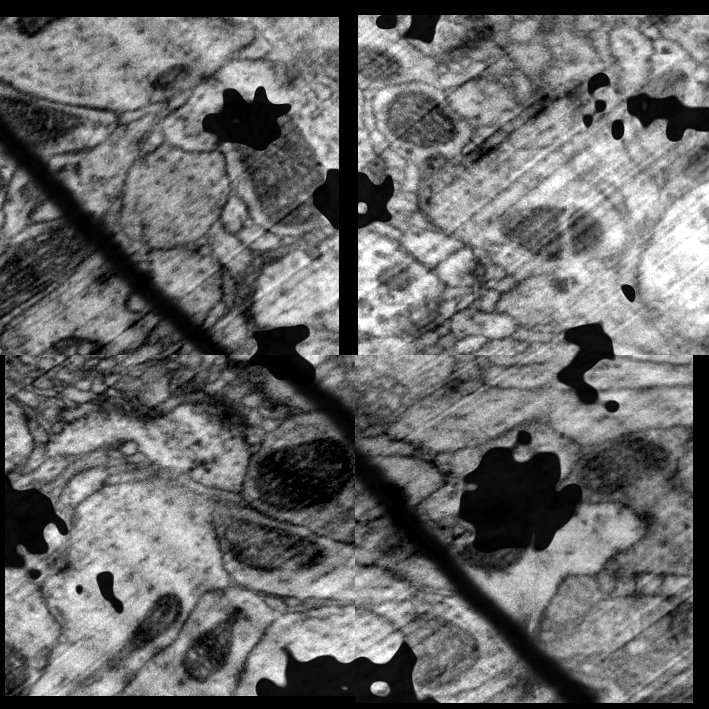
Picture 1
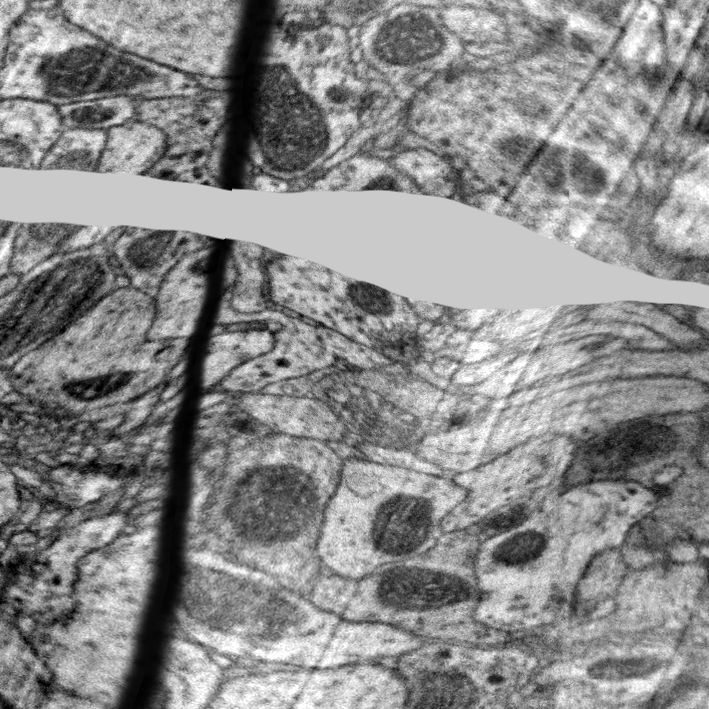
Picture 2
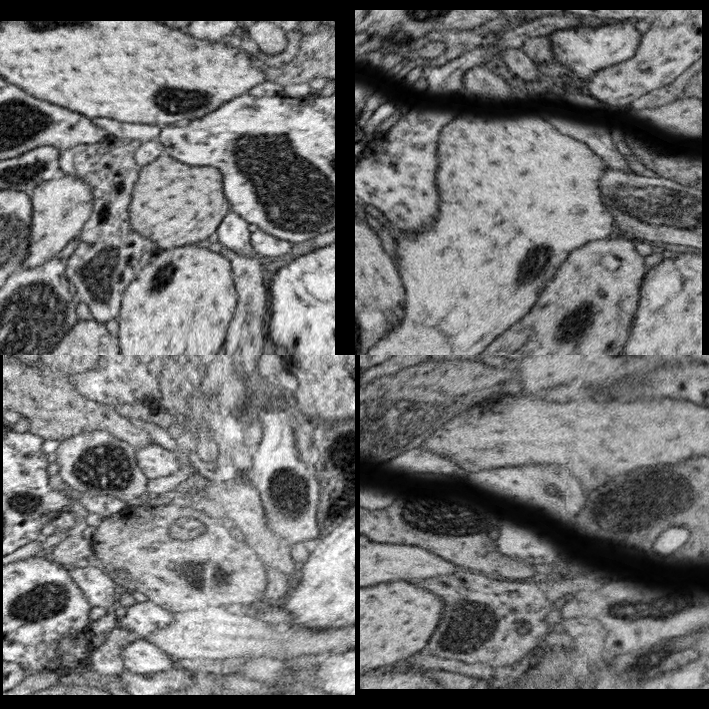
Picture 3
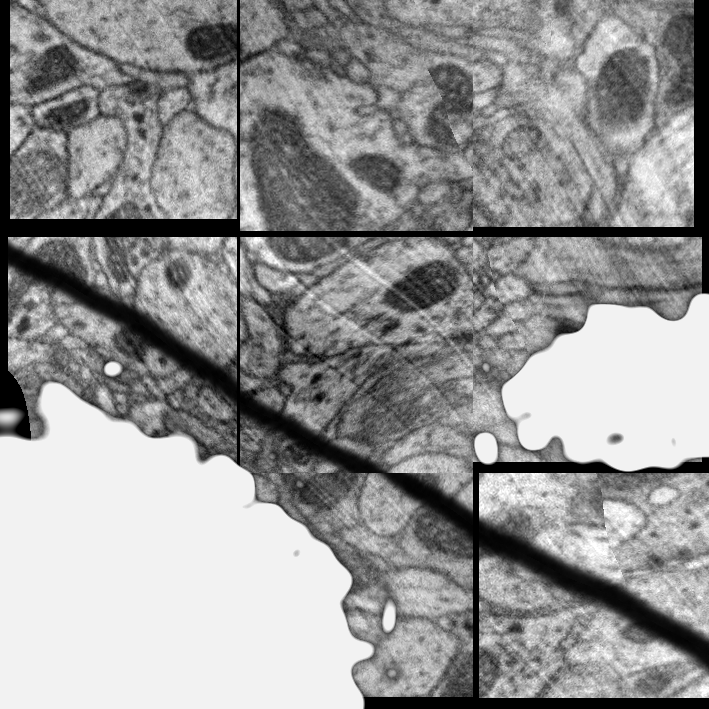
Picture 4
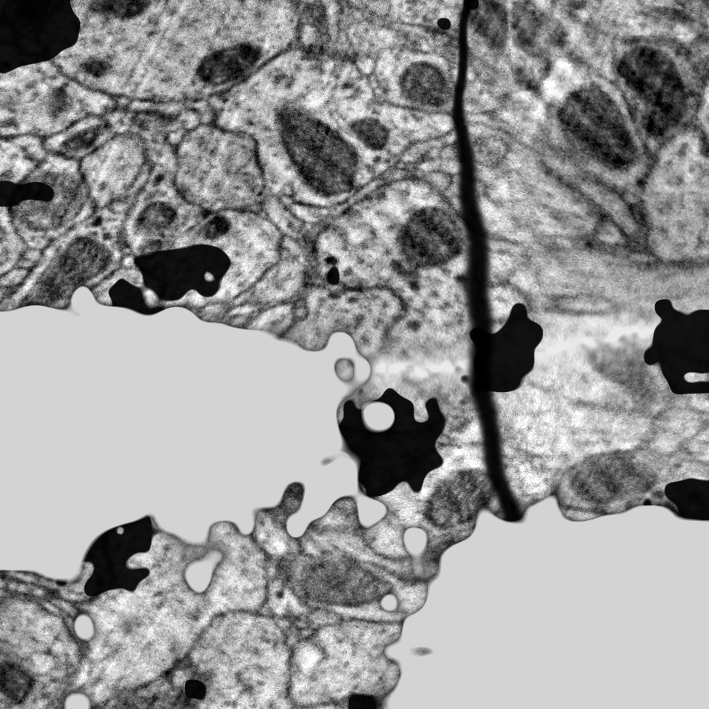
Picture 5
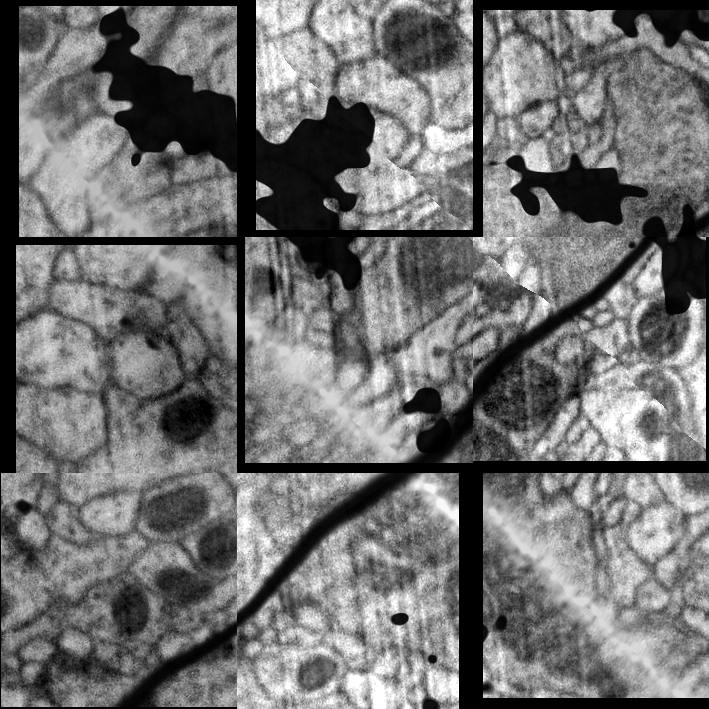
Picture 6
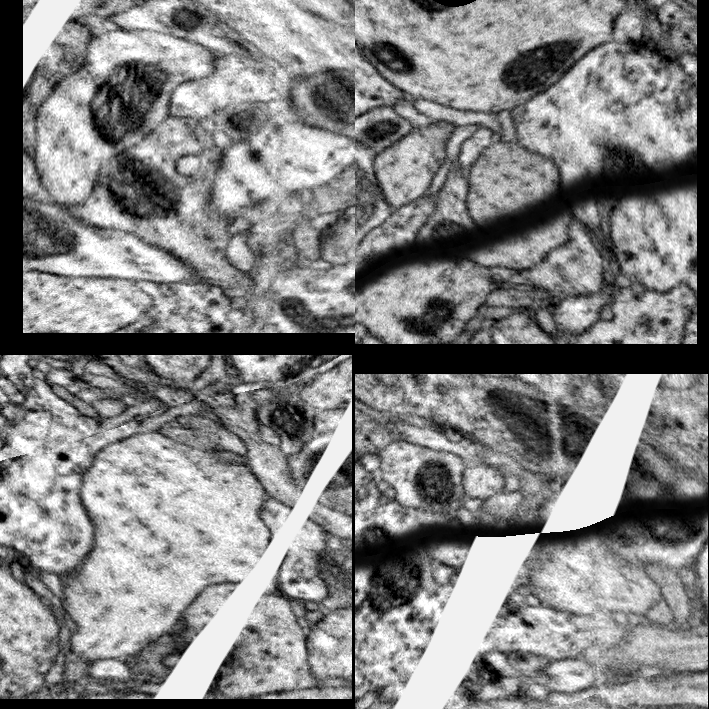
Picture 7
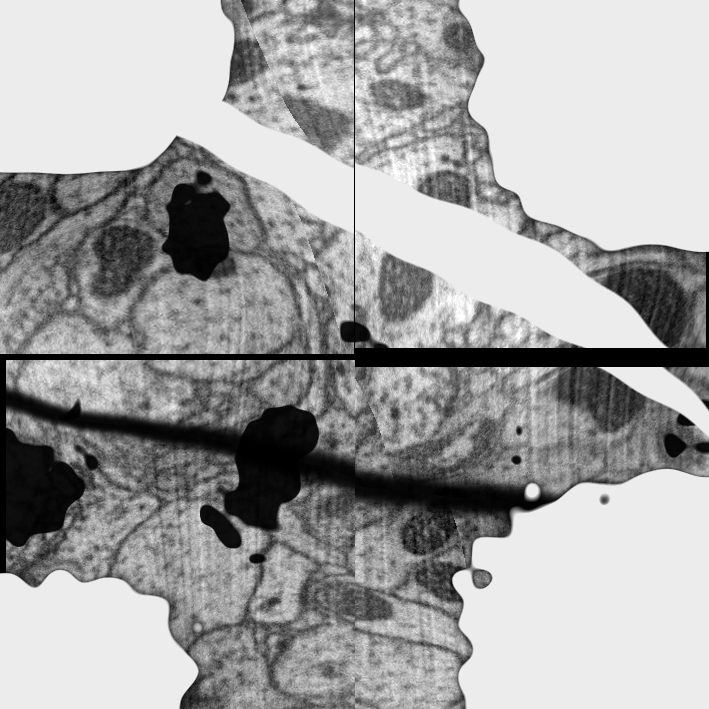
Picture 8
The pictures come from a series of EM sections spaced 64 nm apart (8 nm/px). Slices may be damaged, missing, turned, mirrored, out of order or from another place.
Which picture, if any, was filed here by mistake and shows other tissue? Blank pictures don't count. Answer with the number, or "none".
6

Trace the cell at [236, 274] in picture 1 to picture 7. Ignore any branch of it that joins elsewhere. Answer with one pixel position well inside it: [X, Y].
[578, 271]

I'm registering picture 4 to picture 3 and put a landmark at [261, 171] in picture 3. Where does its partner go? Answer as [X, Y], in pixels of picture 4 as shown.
[267, 163]

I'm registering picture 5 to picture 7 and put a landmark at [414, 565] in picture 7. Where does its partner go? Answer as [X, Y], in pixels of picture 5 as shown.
[455, 225]

